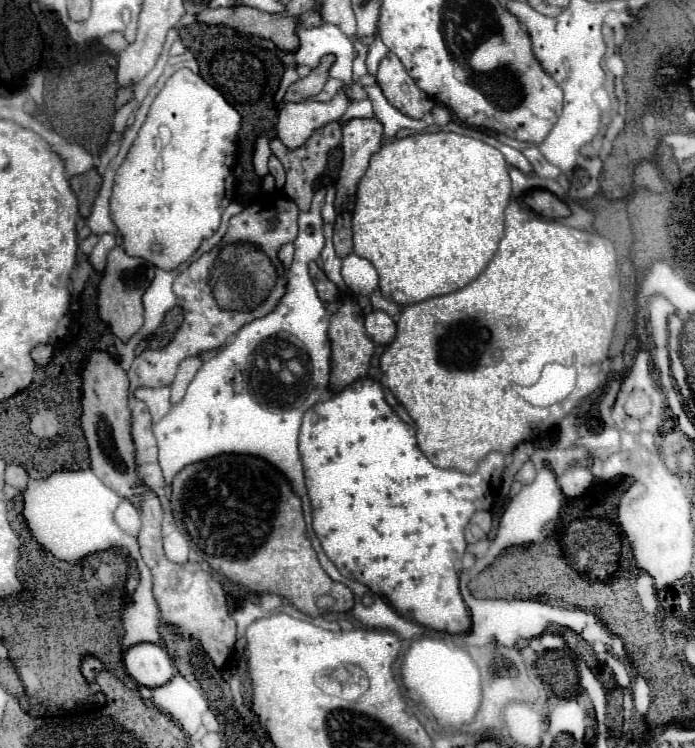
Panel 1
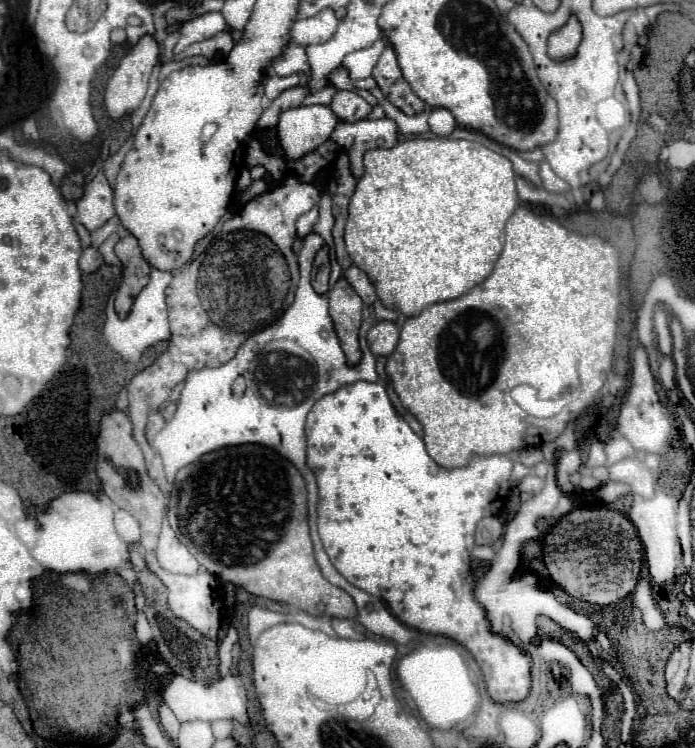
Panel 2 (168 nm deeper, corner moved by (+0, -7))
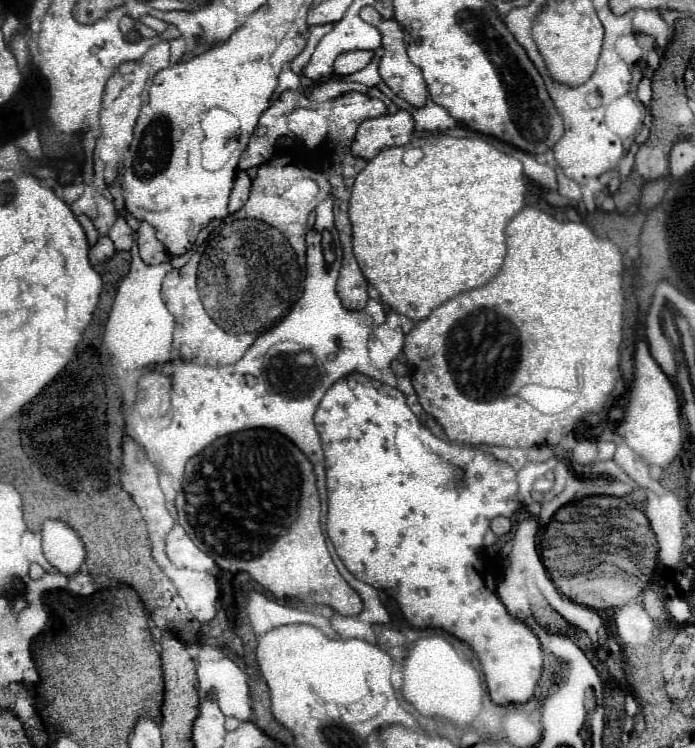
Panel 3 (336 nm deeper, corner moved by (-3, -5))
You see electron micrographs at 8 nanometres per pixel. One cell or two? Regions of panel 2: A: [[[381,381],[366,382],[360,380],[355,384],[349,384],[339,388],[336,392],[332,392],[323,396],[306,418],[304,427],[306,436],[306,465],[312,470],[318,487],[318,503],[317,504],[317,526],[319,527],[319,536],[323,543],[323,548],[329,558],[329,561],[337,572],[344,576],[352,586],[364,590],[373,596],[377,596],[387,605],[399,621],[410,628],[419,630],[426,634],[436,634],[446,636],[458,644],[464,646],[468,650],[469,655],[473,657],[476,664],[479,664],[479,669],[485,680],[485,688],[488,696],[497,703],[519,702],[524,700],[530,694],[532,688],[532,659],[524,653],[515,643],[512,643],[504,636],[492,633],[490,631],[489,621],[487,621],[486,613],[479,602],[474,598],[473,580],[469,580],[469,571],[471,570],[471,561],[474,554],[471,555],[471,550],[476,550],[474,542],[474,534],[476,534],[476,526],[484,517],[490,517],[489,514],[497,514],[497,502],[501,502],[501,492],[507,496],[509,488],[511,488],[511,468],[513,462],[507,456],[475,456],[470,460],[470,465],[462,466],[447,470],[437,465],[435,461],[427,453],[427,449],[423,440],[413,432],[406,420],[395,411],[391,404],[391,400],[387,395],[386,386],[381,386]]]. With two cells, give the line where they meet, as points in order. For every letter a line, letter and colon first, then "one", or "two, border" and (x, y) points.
A: one

